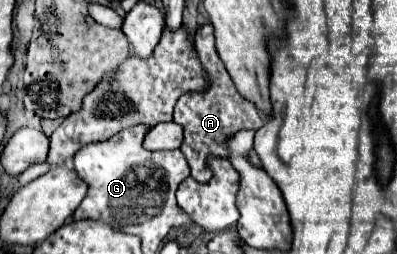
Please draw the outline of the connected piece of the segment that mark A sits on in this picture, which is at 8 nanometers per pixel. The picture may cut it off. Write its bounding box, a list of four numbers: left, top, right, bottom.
[173,24,265,183]

